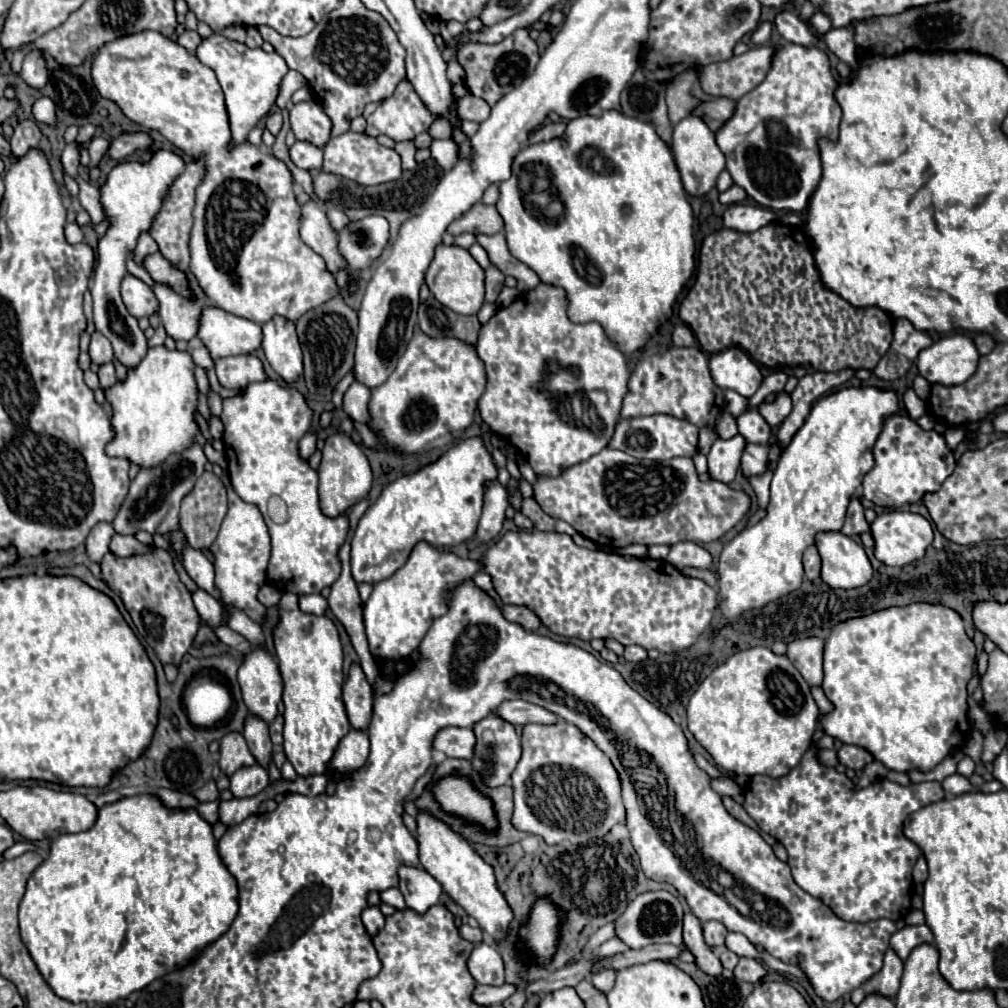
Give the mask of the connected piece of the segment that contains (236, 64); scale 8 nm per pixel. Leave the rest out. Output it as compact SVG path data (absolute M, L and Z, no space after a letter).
M215 32L209 38L203 38L201 44L195 50L195 56L209 66L217 82L225 94L225 106L229 112L229 124L231 124L231 142L229 146L237 146L245 142L247 134L251 128L257 126L257 122L271 110L275 104L277 92L279 92L279 82L287 74L287 64L279 54L267 54L261 48L251 50L241 42L227 40L223 34Z

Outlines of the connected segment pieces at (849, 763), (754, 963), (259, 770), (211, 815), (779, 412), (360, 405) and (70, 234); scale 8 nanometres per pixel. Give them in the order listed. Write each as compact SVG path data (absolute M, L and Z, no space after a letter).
M843 744L839 748L837 756L839 756L839 762L843 766L851 768L851 770L863 770L865 764L873 762L873 756L865 748L861 748L861 746L847 746L847 744Z
M741 958L737 968L733 970L735 978L739 980L745 980L745 982L759 982L767 970L763 968L763 964L759 960L753 960L753 958Z
M261 764L243 766L231 776L231 792L235 798L255 796L269 786L269 774Z
M216 800L214 802L204 802L200 803L196 810L199 812L200 816L211 826L215 825L215 822L218 821L218 809L219 809L220 800Z
M781 392L771 404L763 402L757 410L759 410L759 414L767 420L769 426L777 426L777 424L781 424L781 422L789 416L789 412L791 412L791 398L789 398L789 394Z
M353 382L343 396L343 412L349 414L355 422L371 424L369 402L371 402L371 390L361 382Z
M73 222L73 224L65 224L65 240L69 242L69 244L79 244L79 242L83 242L83 232L81 232L81 228Z

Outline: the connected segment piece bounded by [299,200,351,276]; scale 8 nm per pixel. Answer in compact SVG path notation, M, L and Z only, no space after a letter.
M315 200L301 204L301 240L317 252L327 266L327 272L337 276L337 272L347 270L351 272L347 260L339 250L339 232L331 226L327 212L317 206Z

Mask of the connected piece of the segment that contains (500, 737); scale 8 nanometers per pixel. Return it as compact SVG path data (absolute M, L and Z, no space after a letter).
M489 714L487 718L479 720L473 726L473 732L475 732L475 738L477 738L473 758L471 758L473 770L479 774L481 782L489 788L497 788L497 786L507 784L517 762L521 760L521 740L519 740L515 728L509 722L503 722L501 718L495 718L493 714Z

